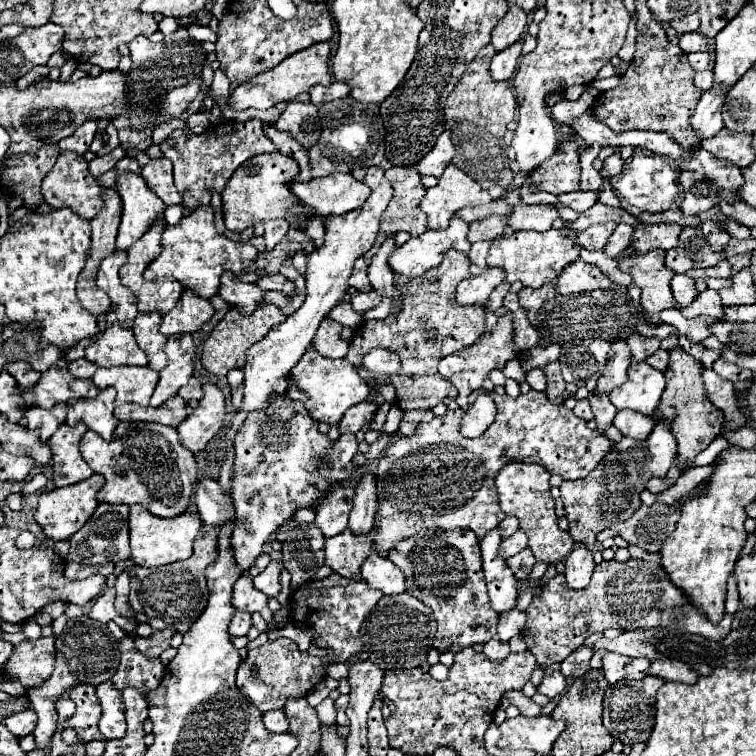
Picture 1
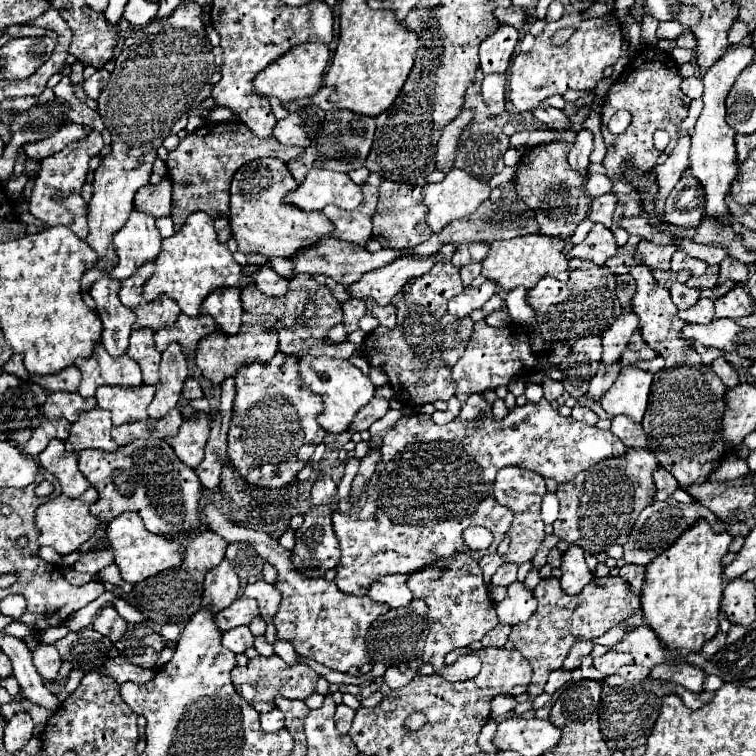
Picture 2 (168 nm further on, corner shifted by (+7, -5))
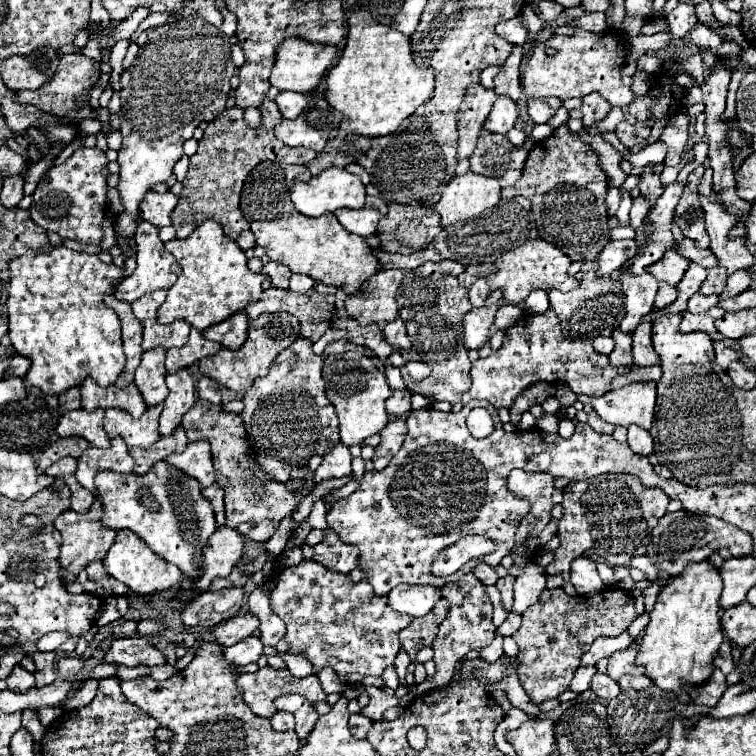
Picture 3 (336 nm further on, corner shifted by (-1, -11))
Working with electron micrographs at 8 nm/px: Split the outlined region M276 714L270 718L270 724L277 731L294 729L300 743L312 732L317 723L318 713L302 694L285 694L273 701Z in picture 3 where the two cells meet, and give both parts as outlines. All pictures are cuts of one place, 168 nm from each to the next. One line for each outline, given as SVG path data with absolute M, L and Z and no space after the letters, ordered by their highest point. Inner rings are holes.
M294 693L279 696L273 701L273 704L276 711L284 710L293 714L296 721L295 733L297 733L300 743L305 743L305 739L312 732L318 720L318 713L313 708L313 705L302 694Z
M279 710L270 718L270 724L272 728L277 731L287 731L295 729L296 721L293 714L284 710Z

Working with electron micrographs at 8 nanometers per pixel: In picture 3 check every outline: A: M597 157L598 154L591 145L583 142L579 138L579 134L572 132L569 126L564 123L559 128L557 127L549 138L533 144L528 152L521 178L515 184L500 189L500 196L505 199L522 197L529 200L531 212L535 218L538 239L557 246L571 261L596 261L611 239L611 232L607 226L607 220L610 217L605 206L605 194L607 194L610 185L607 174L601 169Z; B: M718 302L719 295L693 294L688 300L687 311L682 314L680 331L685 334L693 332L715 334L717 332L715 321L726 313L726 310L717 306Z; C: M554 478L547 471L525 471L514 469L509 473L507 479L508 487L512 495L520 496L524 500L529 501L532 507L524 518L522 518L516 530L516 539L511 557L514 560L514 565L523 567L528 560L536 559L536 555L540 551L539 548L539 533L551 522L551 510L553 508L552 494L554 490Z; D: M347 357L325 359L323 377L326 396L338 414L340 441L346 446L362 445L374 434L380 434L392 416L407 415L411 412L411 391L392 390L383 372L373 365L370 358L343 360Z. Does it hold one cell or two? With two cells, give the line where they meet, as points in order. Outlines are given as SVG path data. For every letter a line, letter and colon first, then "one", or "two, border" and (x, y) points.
A: one
B: two, border (716, 306), (714, 305), (701, 313), (687, 311)
C: one
D: two, border (393, 391), (385, 401), (385, 408), (389, 417)

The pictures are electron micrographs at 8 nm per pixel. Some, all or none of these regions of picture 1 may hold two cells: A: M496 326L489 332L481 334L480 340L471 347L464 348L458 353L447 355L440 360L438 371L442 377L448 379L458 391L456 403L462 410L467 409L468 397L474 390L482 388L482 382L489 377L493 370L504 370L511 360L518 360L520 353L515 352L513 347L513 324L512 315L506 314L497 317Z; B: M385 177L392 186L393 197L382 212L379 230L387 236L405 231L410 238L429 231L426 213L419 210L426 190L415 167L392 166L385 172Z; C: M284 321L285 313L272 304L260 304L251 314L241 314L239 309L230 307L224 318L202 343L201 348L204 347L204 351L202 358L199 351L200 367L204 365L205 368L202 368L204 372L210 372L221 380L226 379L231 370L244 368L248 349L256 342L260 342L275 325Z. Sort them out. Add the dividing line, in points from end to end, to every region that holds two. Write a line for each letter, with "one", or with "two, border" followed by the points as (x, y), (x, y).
A: one
B: one
C: one

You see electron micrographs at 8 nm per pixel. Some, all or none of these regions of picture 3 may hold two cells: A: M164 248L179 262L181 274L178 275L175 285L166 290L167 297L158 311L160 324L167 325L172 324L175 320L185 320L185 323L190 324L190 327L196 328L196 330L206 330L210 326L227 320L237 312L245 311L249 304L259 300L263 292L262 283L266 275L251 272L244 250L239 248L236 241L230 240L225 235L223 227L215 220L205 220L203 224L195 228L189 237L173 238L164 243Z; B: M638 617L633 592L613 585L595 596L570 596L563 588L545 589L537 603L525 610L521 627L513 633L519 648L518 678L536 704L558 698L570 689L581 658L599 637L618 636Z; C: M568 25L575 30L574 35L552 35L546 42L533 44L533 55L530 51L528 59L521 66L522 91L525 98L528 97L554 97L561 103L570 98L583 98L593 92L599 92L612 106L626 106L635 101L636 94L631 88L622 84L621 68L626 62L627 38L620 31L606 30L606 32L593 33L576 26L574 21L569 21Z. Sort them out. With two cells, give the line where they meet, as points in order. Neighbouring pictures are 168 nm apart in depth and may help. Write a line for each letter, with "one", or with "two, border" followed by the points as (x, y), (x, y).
A: one
B: one
C: one

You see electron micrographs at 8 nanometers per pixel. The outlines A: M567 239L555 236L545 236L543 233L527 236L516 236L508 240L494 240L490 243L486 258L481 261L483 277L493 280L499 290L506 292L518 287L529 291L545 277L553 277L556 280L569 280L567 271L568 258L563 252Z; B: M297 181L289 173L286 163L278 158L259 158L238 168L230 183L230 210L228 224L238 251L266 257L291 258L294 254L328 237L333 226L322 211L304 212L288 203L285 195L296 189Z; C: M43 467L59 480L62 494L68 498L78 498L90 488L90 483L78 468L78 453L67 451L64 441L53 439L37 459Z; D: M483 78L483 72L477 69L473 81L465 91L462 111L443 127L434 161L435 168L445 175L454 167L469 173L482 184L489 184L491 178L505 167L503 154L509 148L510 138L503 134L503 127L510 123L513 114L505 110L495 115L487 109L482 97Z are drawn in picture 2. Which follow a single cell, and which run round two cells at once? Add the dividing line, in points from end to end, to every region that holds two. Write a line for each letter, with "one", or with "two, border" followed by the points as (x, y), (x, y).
A: one
B: one
C: one
D: two, border (462, 109), (468, 108), (473, 114), (459, 134), (454, 151), (454, 166)

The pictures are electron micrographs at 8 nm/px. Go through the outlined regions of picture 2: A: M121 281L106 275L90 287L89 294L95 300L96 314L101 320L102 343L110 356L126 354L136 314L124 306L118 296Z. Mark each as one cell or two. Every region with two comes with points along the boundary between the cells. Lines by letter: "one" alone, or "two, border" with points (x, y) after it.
A: one

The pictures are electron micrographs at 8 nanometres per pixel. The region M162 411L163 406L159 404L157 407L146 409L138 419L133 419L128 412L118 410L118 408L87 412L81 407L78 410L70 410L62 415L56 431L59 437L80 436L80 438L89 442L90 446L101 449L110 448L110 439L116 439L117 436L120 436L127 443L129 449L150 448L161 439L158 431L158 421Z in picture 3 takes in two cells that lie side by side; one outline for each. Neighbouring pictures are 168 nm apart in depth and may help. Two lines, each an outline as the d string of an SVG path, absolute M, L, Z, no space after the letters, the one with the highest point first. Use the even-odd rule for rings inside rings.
M163 406L146 409L138 419L133 419L128 412L118 408L104 411L104 430L109 439L120 436L129 449L150 448L161 439L158 421Z
M83 407L70 410L60 417L56 431L59 437L80 436L90 446L110 448L110 439L104 430L104 411L101 409L91 412L83 410Z

